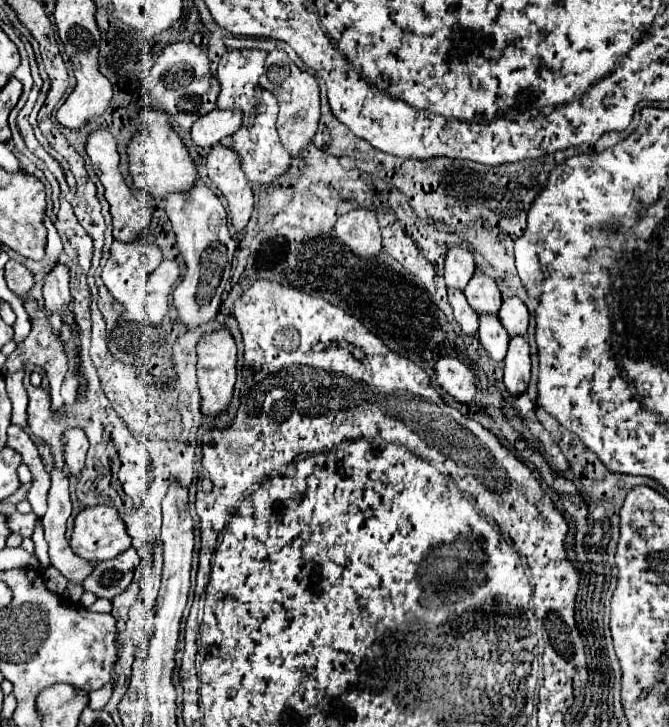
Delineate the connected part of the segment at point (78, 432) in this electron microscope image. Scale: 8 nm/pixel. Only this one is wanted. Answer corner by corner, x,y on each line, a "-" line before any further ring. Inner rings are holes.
67,429
65,431
65,463
73,477
79,477
85,467
85,453
89,449
89,441
83,429

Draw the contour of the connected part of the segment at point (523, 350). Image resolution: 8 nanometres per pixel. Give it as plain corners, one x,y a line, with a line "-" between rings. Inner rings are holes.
511,337
507,357
503,361
505,373
503,381
511,395
521,395
527,389
531,377
531,359
529,359
529,343
525,337

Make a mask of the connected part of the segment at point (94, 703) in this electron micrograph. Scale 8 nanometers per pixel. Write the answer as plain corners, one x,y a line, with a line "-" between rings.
107,685
107,687
103,687
103,689
97,689
95,693
91,693
89,695
89,703
87,703
87,707
91,705
91,709
103,709
103,705
109,701
109,697
111,697
111,685

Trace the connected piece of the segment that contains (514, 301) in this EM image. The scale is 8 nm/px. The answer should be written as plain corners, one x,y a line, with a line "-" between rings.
509,297
503,299
503,305
497,313
499,321
503,323
503,327
507,329
509,335
525,335
527,333
527,325
529,325
529,311
525,307
525,303
519,297

